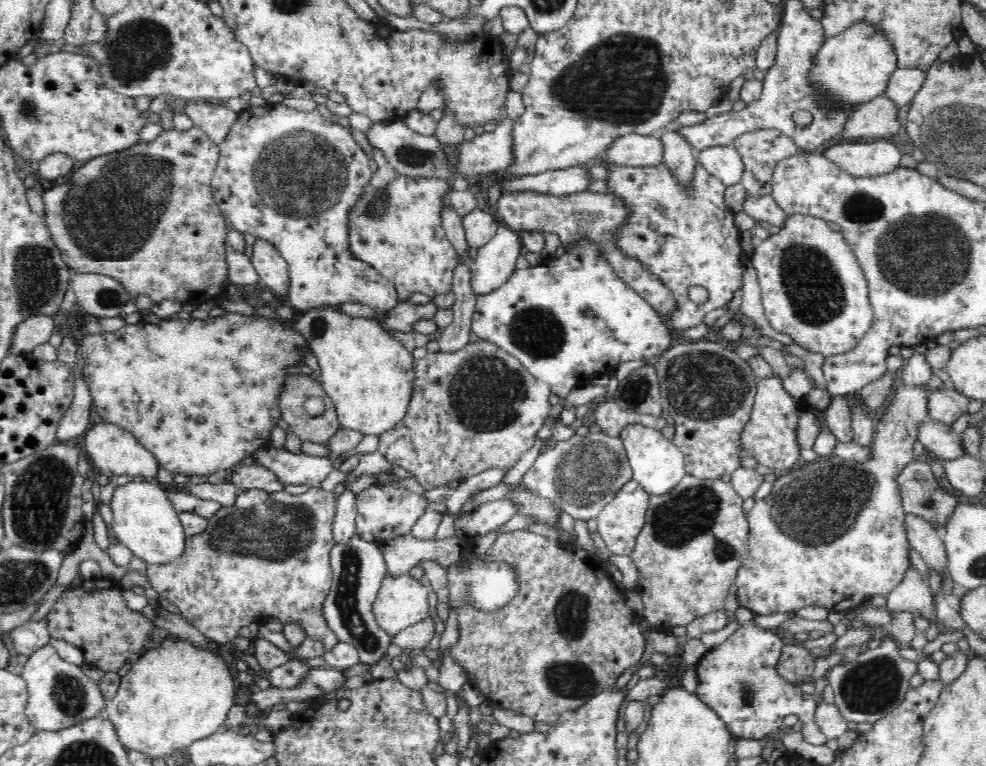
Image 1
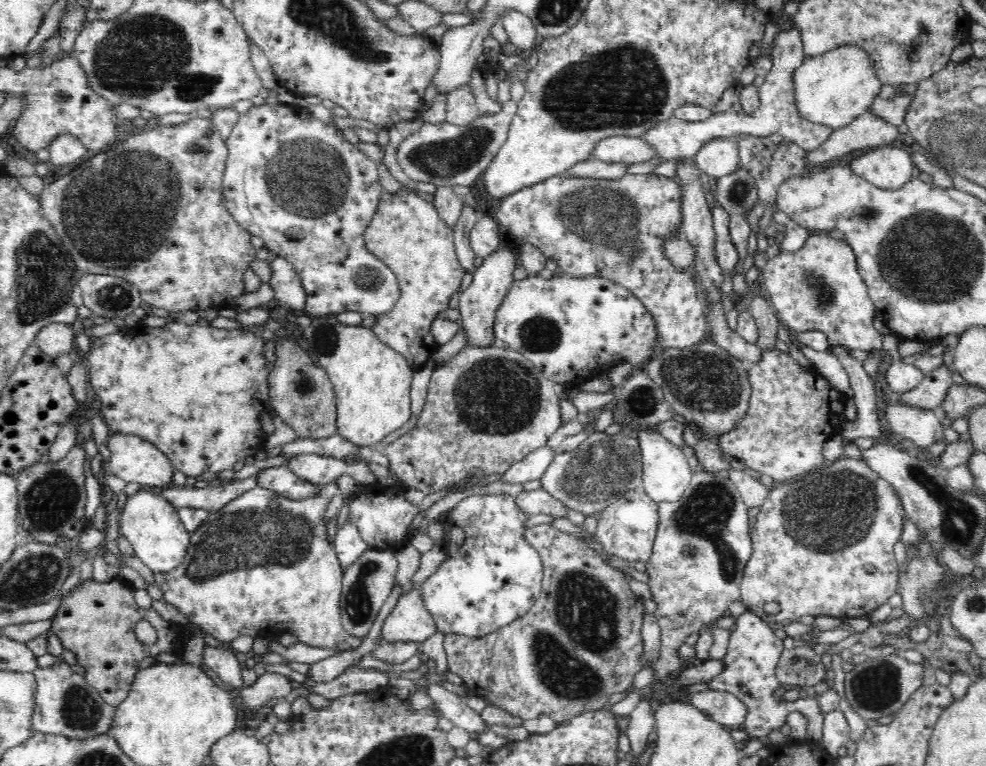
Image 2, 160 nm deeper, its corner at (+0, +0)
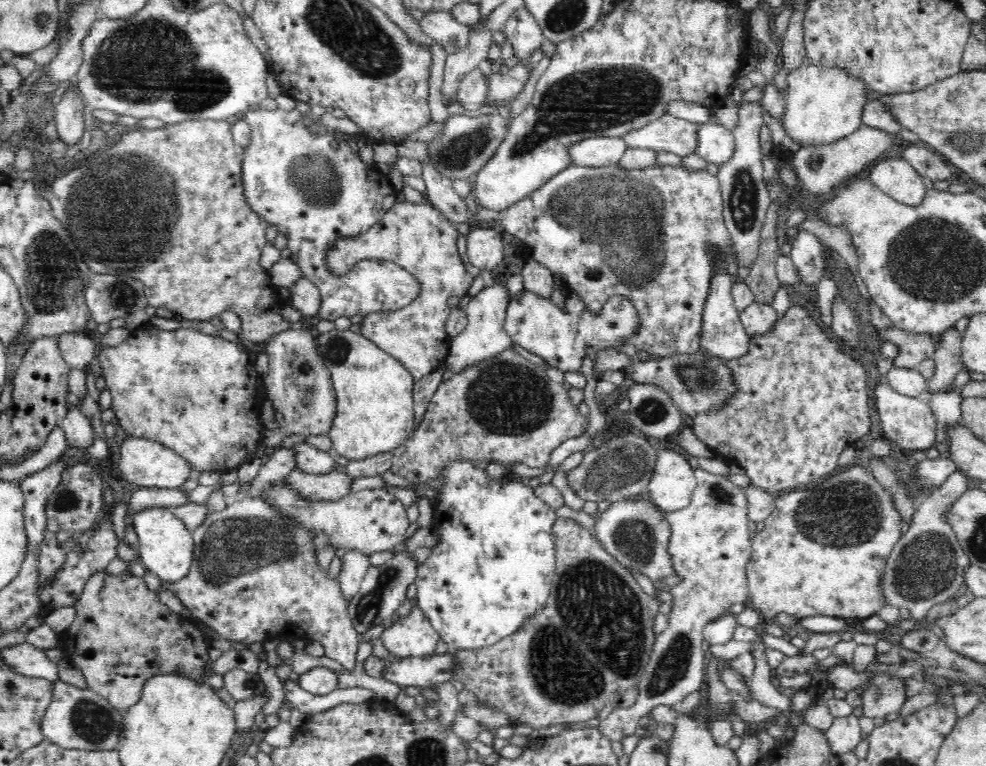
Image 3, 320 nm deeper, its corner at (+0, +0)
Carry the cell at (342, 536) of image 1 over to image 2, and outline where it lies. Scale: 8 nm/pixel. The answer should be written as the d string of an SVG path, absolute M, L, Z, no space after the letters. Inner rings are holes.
M346 520L334 536L334 547L338 560L344 568L356 560L360 554L368 550L366 542L362 539L358 527L351 520Z

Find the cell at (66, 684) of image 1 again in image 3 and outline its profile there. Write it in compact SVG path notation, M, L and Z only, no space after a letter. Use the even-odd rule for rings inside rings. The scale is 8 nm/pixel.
M60 678L51 683L51 699L41 716L39 729L44 739L50 739L63 748L79 750L117 749L123 715L100 693L86 688L78 688Z

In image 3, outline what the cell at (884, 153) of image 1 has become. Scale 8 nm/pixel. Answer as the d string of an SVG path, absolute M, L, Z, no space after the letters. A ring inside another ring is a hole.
M903 156L879 158L866 170L871 182L894 200L915 205L926 190L918 171Z

